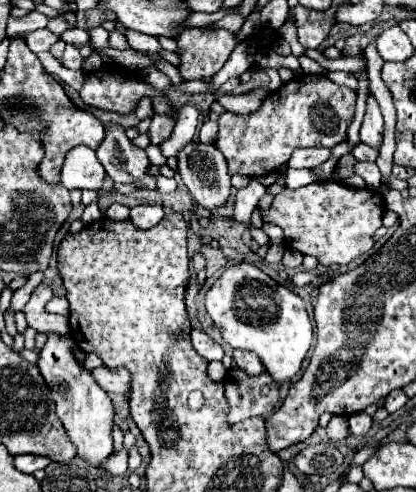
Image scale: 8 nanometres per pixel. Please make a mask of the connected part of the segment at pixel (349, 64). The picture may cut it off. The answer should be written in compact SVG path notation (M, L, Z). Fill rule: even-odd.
M307 50L305 52L309 58L313 58L321 68L325 68L327 72L333 72L333 70L345 70L345 72L359 72L365 68L365 60L361 56L353 56L353 58L337 58L337 60L331 60L327 58L321 50Z

